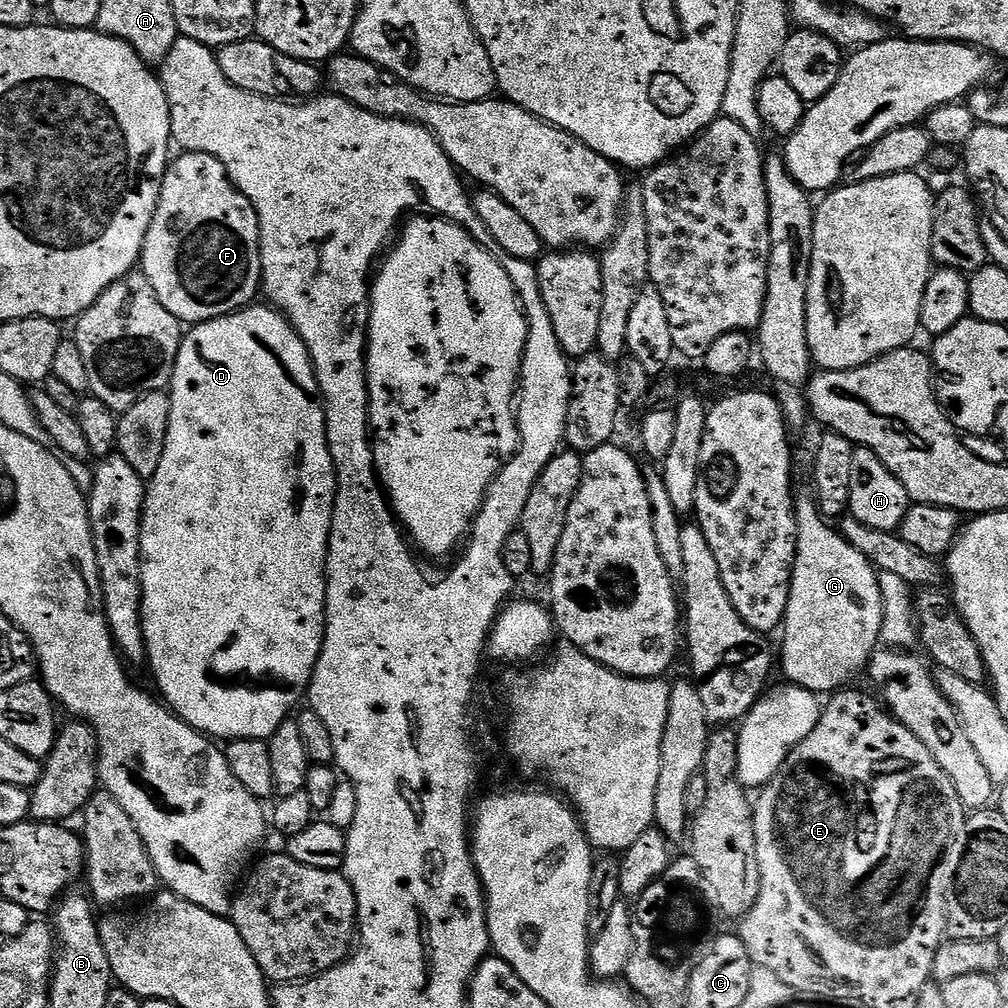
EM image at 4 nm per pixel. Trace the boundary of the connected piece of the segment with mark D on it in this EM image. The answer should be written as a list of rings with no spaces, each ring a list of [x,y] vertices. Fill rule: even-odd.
[[[249,306],[232,312],[229,316],[219,316],[213,320],[205,320],[202,324],[189,327],[183,333],[178,350],[178,358],[174,366],[170,395],[172,409],[170,410],[170,426],[166,434],[166,450],[162,450],[162,462],[158,462],[158,470],[154,470],[151,480],[147,481],[144,493],[144,509],[142,510],[142,538],[140,539],[140,565],[142,566],[142,610],[140,625],[144,635],[144,650],[146,665],[156,679],[155,691],[162,697],[163,703],[171,708],[180,719],[187,722],[194,730],[203,732],[209,738],[220,742],[230,740],[267,740],[282,726],[282,722],[293,715],[292,707],[299,700],[305,699],[308,685],[312,683],[312,672],[324,648],[324,615],[326,614],[326,590],[328,589],[328,539],[332,529],[332,507],[336,501],[336,467],[330,454],[328,435],[326,434],[326,414],[323,400],[320,399],[320,387],[316,381],[316,372],[312,369],[312,359],[308,347],[302,338],[292,328],[292,324],[284,317],[284,313],[276,311],[271,306],[256,308]]]

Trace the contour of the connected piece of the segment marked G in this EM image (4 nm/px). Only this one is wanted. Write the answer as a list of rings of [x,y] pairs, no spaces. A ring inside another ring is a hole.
[[[804,486],[804,489],[797,491],[794,496],[796,506],[796,561],[794,562],[794,570],[792,571],[792,589],[790,590],[790,598],[788,599],[788,609],[784,615],[782,625],[782,633],[784,632],[784,645],[778,648],[778,668],[784,671],[783,679],[789,684],[796,684],[800,688],[805,688],[817,694],[835,694],[841,690],[847,689],[848,684],[856,675],[863,673],[867,669],[868,661],[872,659],[873,652],[877,651],[878,645],[881,643],[880,631],[882,630],[882,618],[884,617],[884,603],[882,602],[882,590],[880,589],[880,578],[870,561],[862,558],[862,554],[858,554],[858,550],[854,550],[854,546],[850,546],[850,542],[846,542],[846,538],[840,536],[839,531],[829,521],[824,519],[820,513],[820,507],[816,504],[815,495],[811,487]]]

